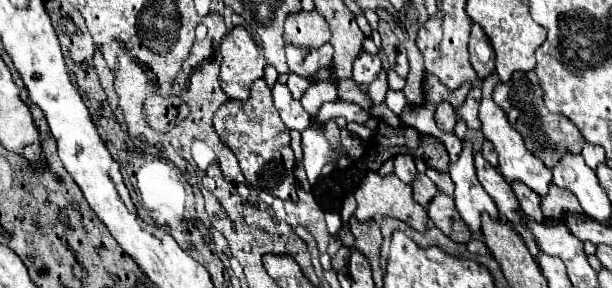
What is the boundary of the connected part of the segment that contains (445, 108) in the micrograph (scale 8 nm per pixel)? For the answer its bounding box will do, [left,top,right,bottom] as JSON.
[436,103,458,133]

